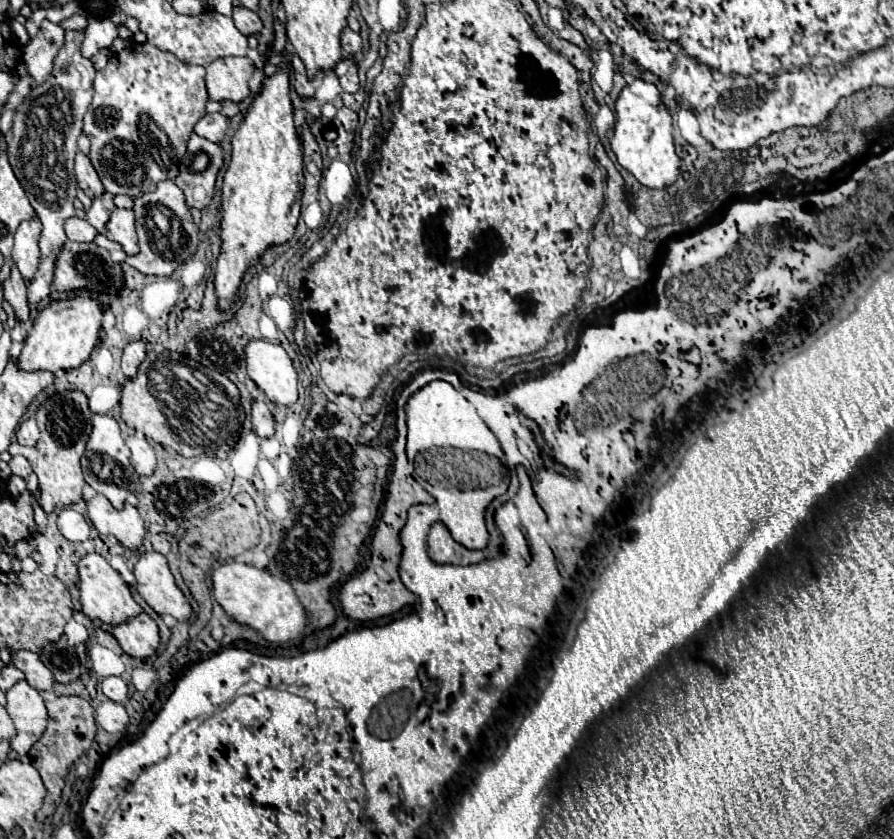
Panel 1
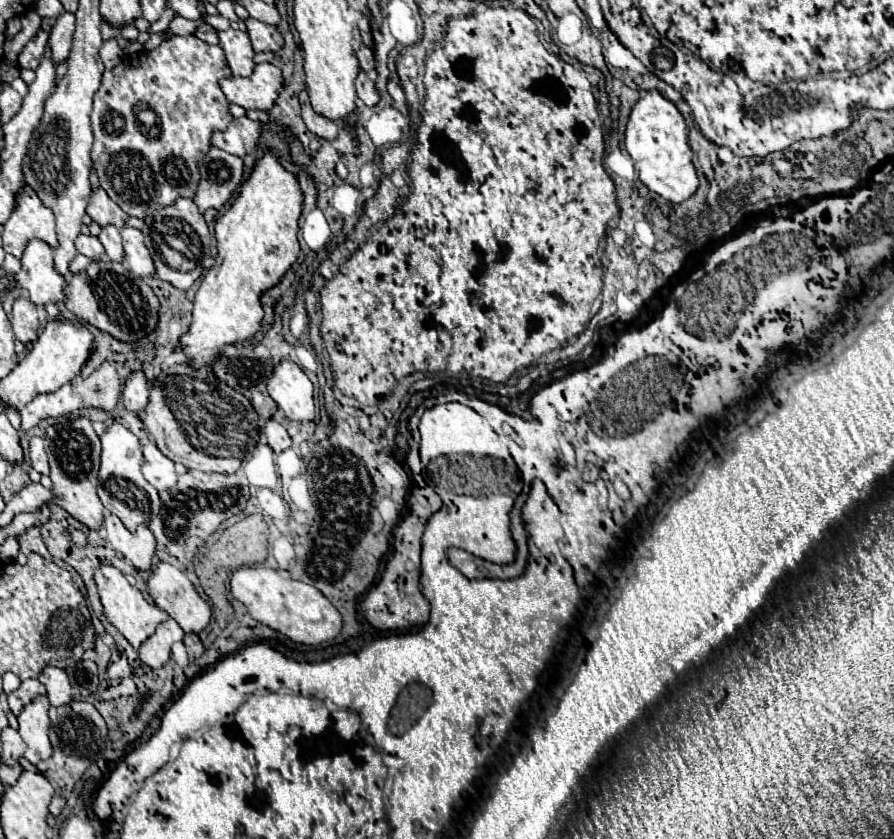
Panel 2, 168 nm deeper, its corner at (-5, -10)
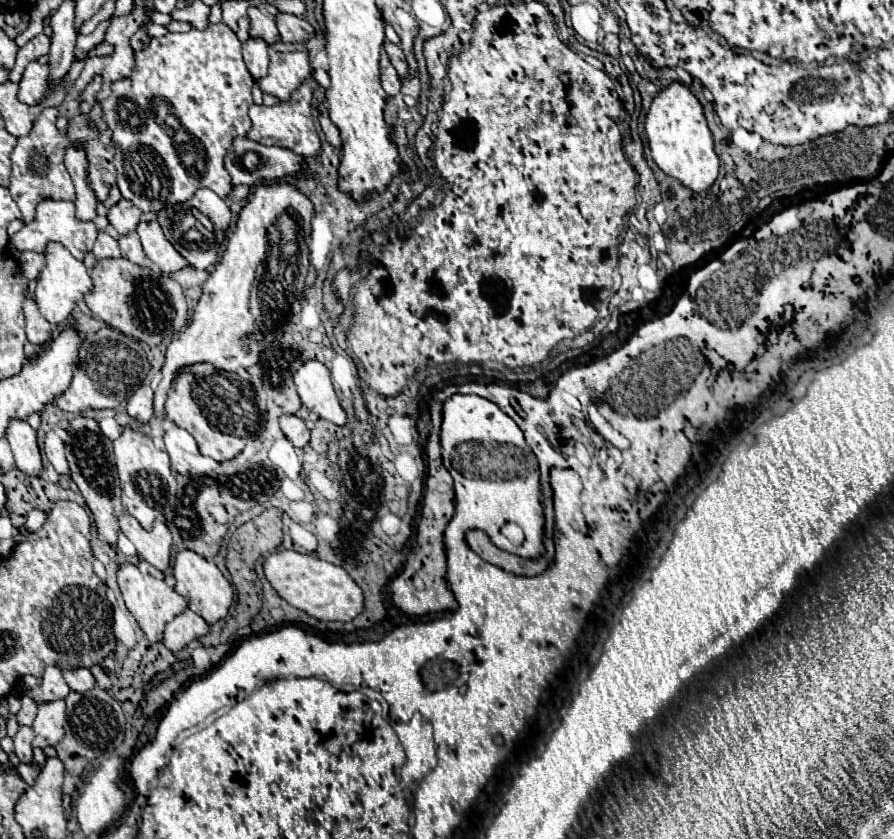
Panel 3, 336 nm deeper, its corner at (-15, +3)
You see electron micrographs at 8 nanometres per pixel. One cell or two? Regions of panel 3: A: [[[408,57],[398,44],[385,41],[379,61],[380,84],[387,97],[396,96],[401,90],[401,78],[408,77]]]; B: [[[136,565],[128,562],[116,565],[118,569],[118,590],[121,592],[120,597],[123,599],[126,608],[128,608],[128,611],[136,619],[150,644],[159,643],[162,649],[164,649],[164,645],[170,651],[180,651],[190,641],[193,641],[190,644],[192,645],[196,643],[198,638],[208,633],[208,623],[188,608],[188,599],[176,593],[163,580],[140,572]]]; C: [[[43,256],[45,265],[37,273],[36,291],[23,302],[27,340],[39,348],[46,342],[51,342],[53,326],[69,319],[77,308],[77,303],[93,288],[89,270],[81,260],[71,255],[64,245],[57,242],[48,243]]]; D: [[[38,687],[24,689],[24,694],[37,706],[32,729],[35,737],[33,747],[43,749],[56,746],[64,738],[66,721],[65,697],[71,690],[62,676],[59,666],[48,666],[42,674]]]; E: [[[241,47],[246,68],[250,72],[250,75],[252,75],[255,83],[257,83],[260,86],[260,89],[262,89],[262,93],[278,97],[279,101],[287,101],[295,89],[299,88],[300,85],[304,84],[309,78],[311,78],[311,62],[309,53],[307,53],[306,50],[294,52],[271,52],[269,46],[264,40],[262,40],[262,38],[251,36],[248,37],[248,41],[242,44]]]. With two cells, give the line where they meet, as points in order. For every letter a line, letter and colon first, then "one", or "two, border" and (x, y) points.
A: two, border (382, 51), (390, 64), (401, 77)
B: two, border (187, 608), (184, 608), (164, 627), (160, 643)
C: two, border (33, 295), (39, 311), (53, 325)
D: two, border (64, 700), (57, 698), (40, 703), (37, 706)
E: two, border (270, 51), (268, 53), (266, 71), (255, 80)

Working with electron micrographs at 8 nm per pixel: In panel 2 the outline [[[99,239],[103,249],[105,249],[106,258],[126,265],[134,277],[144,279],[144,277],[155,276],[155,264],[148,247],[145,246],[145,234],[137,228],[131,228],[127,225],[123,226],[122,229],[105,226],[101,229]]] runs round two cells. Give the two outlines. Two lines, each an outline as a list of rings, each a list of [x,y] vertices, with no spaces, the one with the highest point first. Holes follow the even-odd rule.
[[[123,226],[121,229],[125,263],[134,277],[155,276],[155,264],[152,256],[145,246],[145,234],[137,228]]]
[[[114,226],[102,227],[99,239],[103,249],[105,249],[107,259],[113,262],[125,263],[121,229]]]

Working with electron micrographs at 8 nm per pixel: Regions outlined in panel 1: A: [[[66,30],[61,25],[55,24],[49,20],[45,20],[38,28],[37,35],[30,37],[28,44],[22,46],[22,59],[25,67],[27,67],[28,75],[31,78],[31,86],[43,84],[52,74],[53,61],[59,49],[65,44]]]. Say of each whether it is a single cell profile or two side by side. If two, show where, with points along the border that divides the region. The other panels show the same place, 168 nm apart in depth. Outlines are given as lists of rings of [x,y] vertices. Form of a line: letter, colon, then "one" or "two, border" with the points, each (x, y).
A: one

